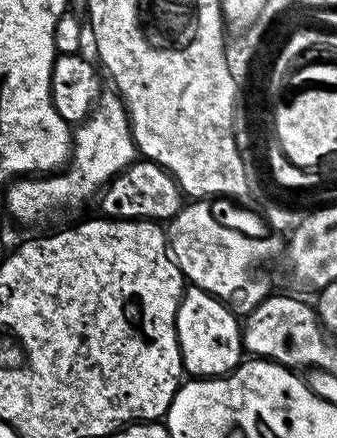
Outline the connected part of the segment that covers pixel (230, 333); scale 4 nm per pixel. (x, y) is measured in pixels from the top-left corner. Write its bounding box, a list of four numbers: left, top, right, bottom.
[176,285,245,378]

